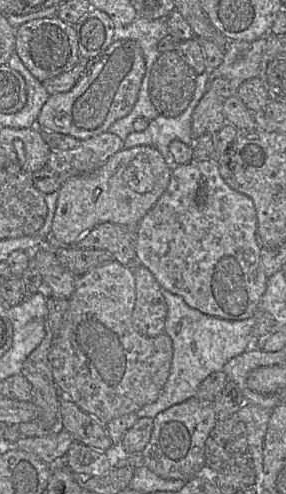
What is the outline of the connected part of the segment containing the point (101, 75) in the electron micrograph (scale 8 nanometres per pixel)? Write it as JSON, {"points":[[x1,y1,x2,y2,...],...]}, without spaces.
{"points":[[114,40,96,57,85,61,85,70,68,92,50,95,37,118,36,127,72,136,79,141,104,133,117,120,128,115,137,99,145,75,146,62,140,45,134,40]]}

